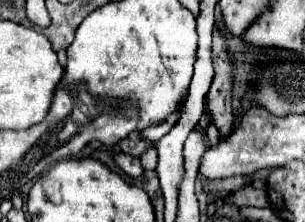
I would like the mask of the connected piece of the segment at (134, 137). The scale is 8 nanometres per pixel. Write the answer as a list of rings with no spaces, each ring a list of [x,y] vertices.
[[[132,133],[132,135],[128,135],[126,139],[122,139],[122,141],[118,143],[118,149],[120,149],[122,153],[128,153],[128,155],[138,157],[138,155],[144,153],[144,149],[148,149],[148,147],[152,147],[152,145],[154,145],[154,143],[152,143],[152,141],[144,141],[144,139],[140,137],[140,133]]]

